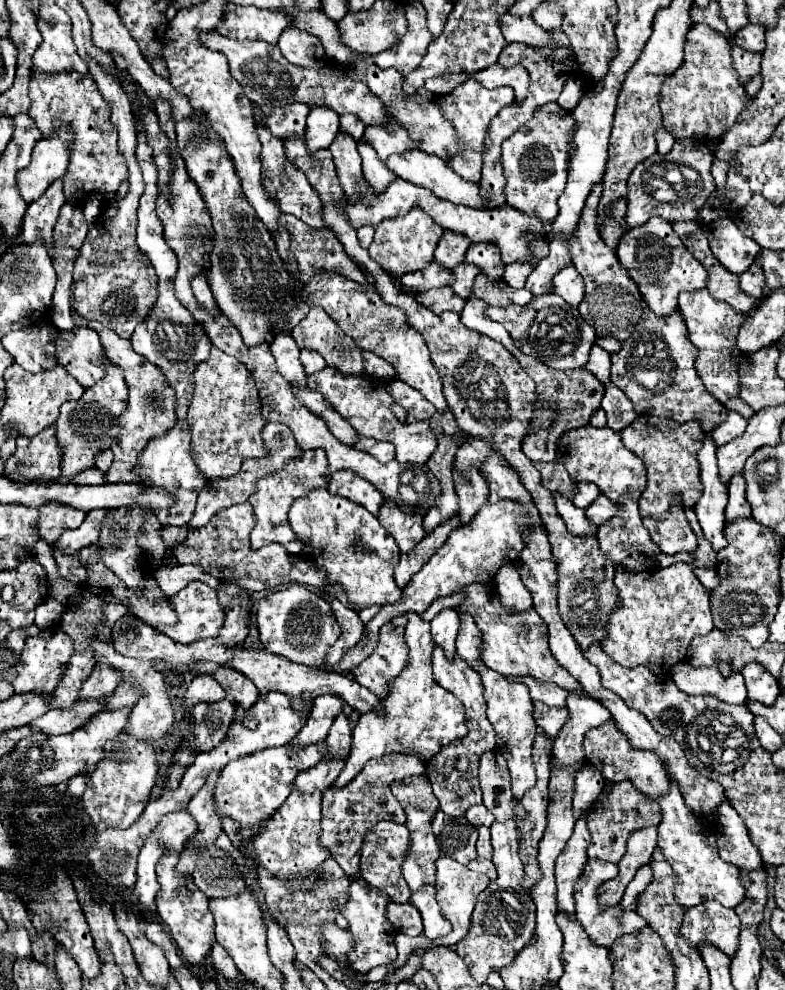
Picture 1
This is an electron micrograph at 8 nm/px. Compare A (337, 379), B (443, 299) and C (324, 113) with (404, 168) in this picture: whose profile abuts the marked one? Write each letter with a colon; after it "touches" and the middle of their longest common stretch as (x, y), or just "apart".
A: apart
B: apart
C: apart

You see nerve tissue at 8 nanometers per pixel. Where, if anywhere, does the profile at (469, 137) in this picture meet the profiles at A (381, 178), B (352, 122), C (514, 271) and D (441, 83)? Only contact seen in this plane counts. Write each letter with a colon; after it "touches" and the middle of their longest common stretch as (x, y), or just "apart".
A: apart
B: apart
C: apart
D: touches (454, 87)

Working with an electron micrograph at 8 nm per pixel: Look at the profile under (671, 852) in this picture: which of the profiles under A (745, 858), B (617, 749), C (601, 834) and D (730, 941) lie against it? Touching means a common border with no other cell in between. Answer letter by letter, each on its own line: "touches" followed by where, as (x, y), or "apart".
A: touches (721, 856)
B: touches (666, 793)
C: touches (661, 813)
D: touches (712, 900)

